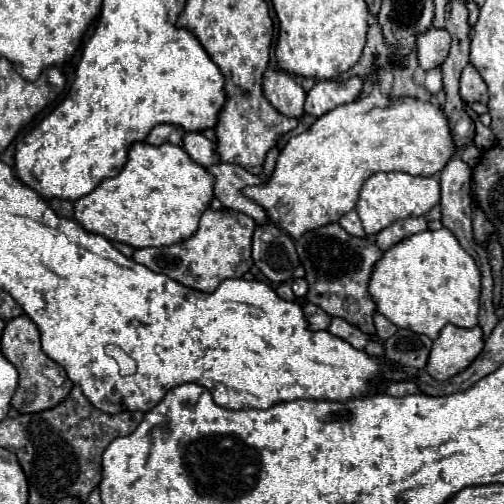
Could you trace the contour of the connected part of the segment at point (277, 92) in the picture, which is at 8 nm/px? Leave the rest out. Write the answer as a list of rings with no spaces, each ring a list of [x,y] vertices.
[[[267,69],[263,75],[263,93],[269,99],[269,103],[285,117],[301,119],[305,115],[305,91],[293,81],[289,73]]]

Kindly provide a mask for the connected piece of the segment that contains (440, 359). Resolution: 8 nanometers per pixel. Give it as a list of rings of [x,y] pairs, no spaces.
[[[445,325],[439,337],[433,341],[429,361],[425,371],[435,381],[445,381],[465,367],[481,353],[483,349],[483,333],[481,327],[459,329],[455,325]]]

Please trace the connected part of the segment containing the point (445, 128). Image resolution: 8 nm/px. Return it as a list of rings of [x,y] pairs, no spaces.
[[[377,83],[373,84],[371,95],[363,97],[361,101],[353,101],[353,103],[347,103],[347,105],[339,105],[335,107],[333,111],[325,113],[323,117],[319,117],[305,133],[297,135],[297,137],[291,137],[289,143],[285,145],[285,149],[281,151],[279,159],[277,159],[277,165],[275,165],[275,171],[273,175],[263,183],[263,185],[257,185],[257,187],[247,187],[243,193],[247,197],[251,197],[253,201],[257,201],[269,215],[271,221],[275,221],[283,231],[287,231],[293,239],[299,239],[307,229],[317,229],[317,227],[323,227],[327,223],[335,223],[343,217],[343,213],[349,213],[351,209],[355,209],[357,205],[357,199],[359,199],[359,191],[363,187],[363,183],[379,173],[379,171],[403,171],[403,173],[409,173],[409,175],[419,175],[419,177],[433,177],[435,173],[439,173],[447,163],[449,159],[455,155],[455,141],[451,141],[451,127],[447,125],[447,115],[443,113],[443,109],[439,105],[433,105],[429,101],[419,101],[419,99],[413,99],[413,97],[399,97],[399,99],[391,99],[391,97],[383,97],[381,91],[377,89]]]

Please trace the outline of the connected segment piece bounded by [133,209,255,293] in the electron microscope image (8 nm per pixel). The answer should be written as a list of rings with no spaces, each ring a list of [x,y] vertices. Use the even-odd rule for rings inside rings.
[[[207,209],[201,215],[199,229],[193,237],[183,243],[175,243],[169,247],[143,247],[133,251],[133,261],[145,265],[147,269],[167,275],[185,287],[213,293],[221,281],[225,279],[241,279],[253,265],[251,259],[251,235],[255,229],[255,221],[239,211],[223,209],[213,211]]]

